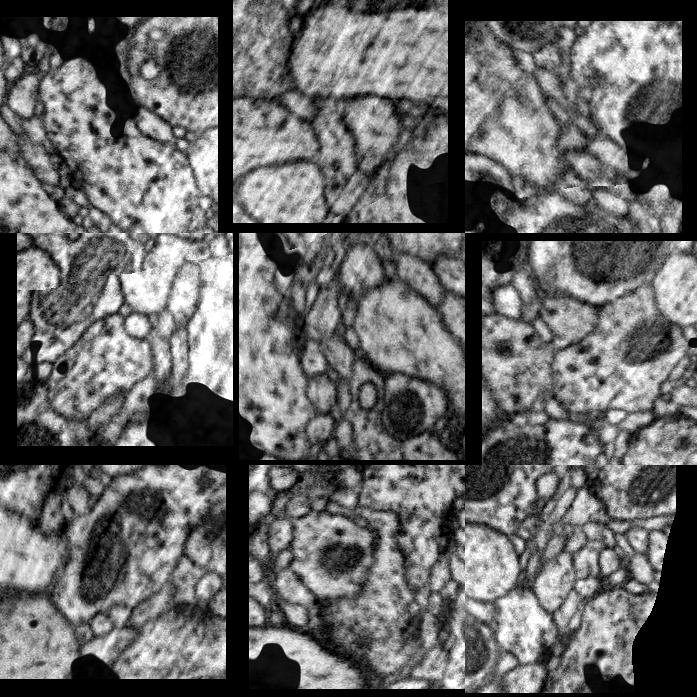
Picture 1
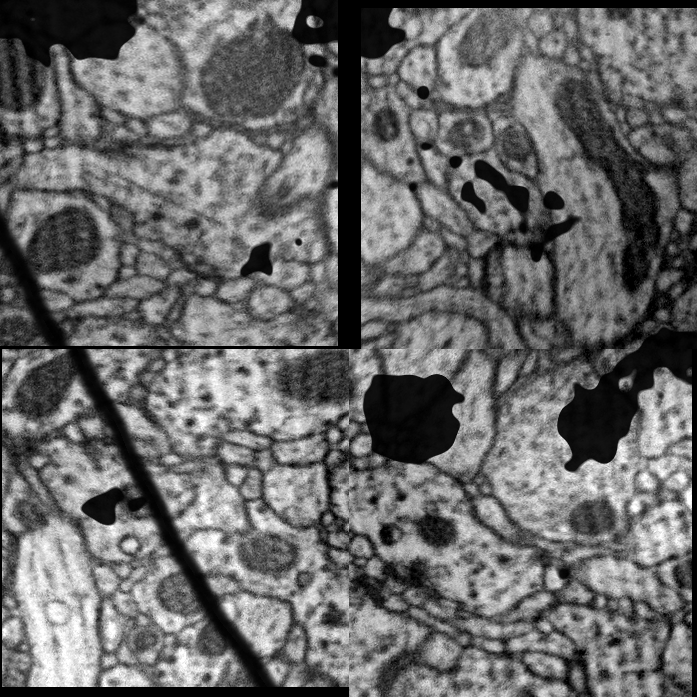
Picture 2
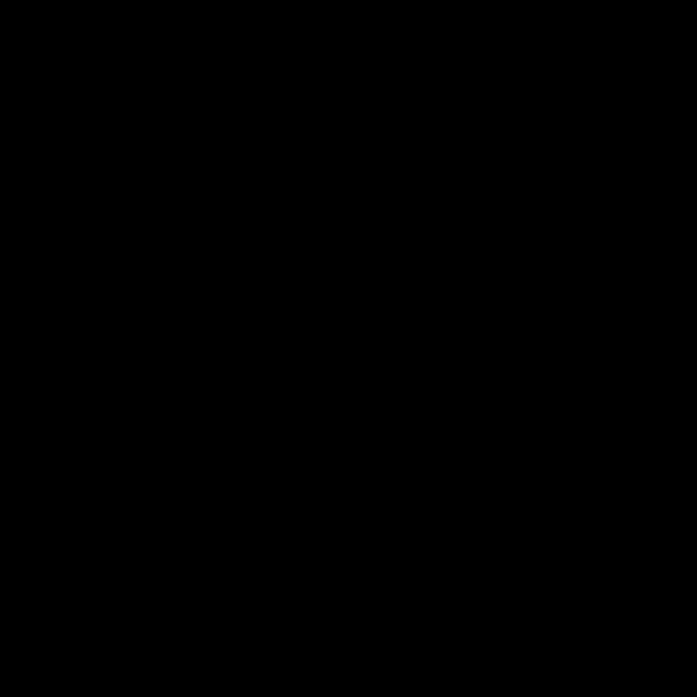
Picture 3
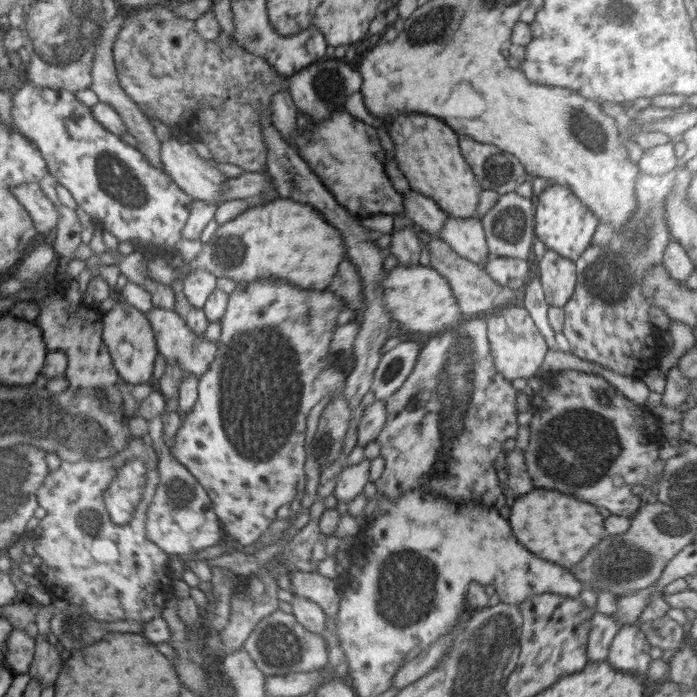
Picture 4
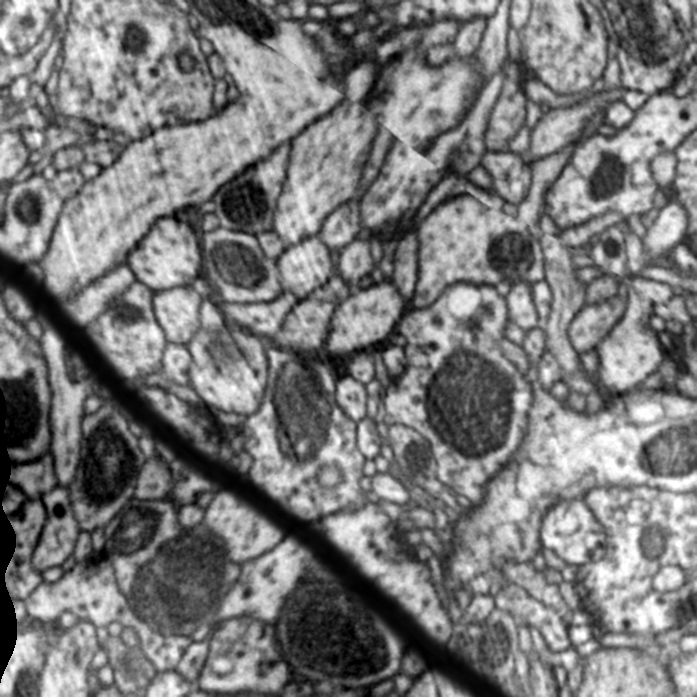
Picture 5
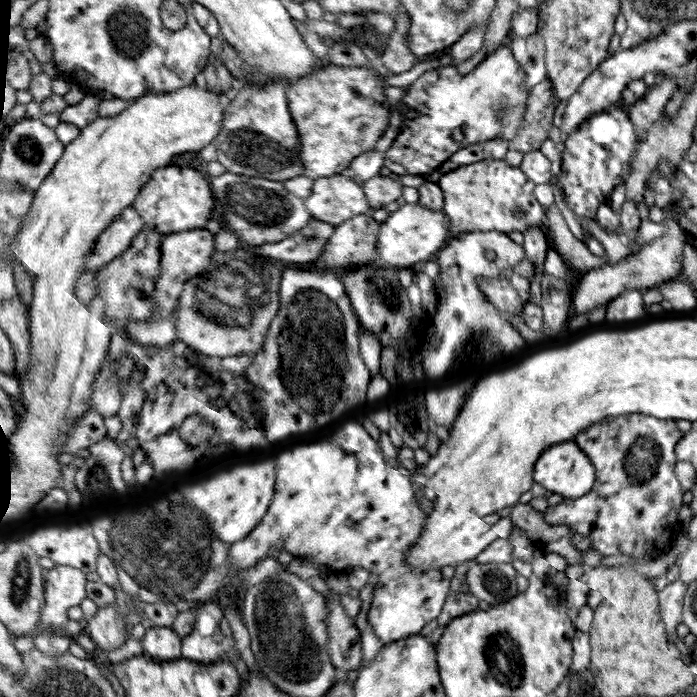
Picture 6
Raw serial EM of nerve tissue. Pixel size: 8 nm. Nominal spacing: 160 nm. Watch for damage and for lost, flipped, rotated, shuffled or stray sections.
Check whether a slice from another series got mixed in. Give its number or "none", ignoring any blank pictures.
none

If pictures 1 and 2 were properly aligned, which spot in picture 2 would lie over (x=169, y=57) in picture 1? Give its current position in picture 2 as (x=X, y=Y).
(x=559, y=495)

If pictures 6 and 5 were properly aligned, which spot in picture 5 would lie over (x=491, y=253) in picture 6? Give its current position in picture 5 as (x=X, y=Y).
(x=474, y=309)

